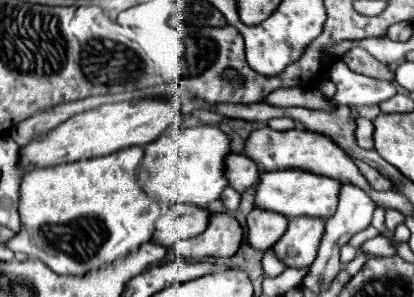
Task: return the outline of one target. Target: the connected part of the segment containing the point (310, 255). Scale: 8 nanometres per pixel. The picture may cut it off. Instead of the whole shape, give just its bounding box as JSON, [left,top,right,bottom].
[272,217,324,269]

